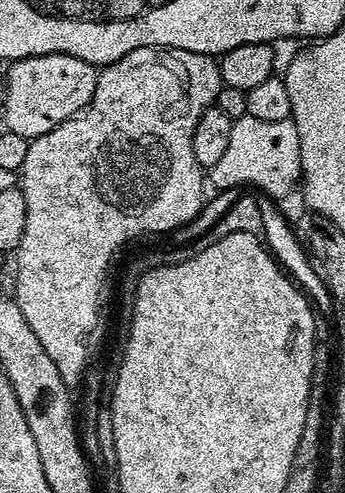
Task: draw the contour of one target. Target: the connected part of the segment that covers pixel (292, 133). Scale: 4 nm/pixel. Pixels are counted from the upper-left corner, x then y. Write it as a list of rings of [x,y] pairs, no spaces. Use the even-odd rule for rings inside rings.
[[[245,114],[230,128],[230,144],[218,164],[210,167],[210,182],[220,190],[235,186],[257,186],[267,197],[281,200],[301,181],[298,128],[291,117],[286,120],[254,120]]]

